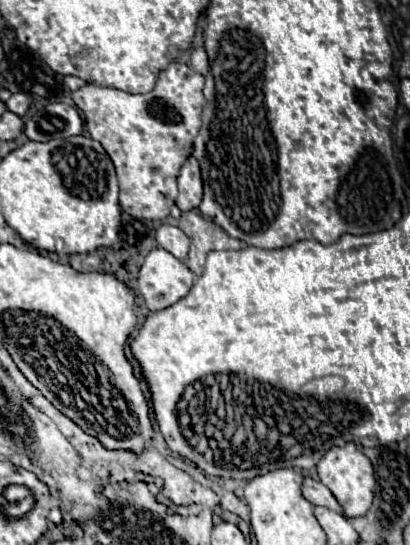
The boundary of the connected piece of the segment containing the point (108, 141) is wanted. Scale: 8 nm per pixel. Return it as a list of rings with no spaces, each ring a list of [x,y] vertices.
[[[183,62],[169,64],[157,78],[157,84],[147,94],[129,94],[115,88],[101,88],[95,84],[85,84],[83,88],[73,92],[73,102],[81,110],[85,118],[87,132],[93,140],[101,142],[105,152],[115,164],[119,178],[119,206],[133,218],[145,220],[165,220],[169,216],[169,208],[177,198],[177,174],[181,164],[193,152],[193,140],[201,128],[201,112],[203,112],[203,86],[205,78],[197,74]]]

